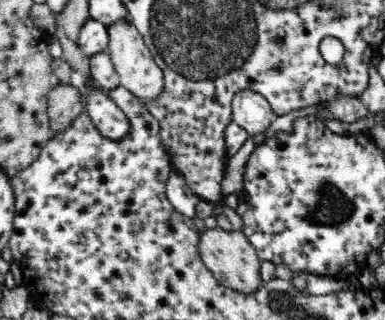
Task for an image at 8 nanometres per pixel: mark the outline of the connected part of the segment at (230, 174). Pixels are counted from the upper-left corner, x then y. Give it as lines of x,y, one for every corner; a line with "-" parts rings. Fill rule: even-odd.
248,135
242,148
239,148
234,156
228,158
221,184
222,195
225,198
230,194
238,194
243,191
246,161
254,148
254,135

